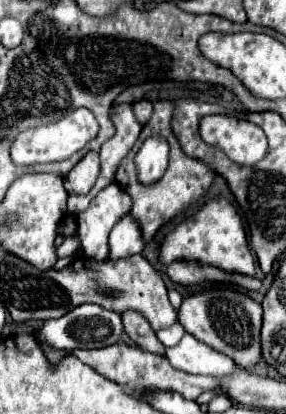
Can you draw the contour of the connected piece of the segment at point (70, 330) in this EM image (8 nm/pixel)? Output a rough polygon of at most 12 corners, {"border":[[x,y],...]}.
{"border":[[86,303],[36,333],[56,349],[118,343],[118,313]]}

